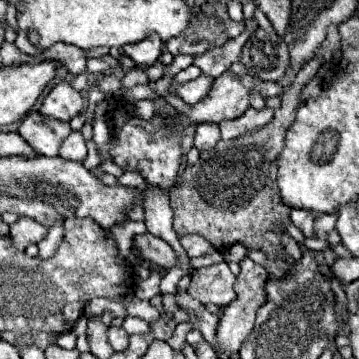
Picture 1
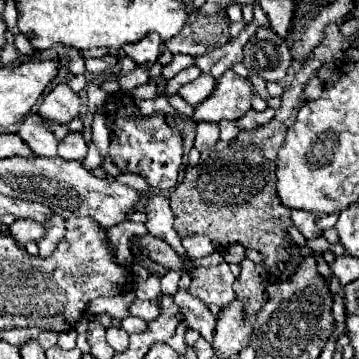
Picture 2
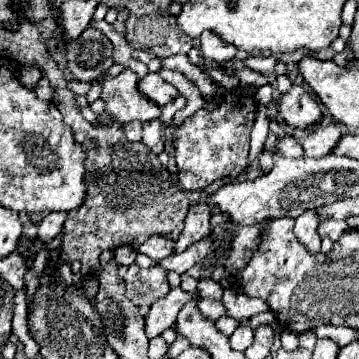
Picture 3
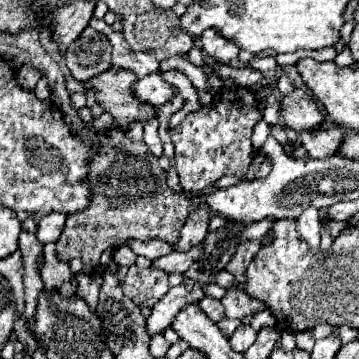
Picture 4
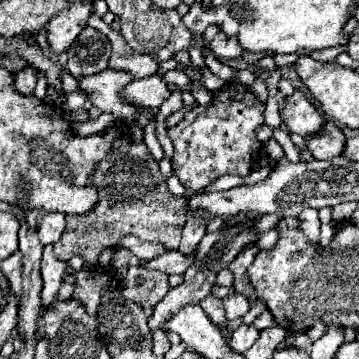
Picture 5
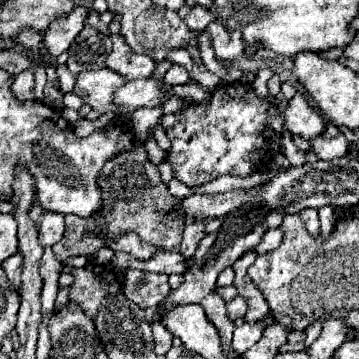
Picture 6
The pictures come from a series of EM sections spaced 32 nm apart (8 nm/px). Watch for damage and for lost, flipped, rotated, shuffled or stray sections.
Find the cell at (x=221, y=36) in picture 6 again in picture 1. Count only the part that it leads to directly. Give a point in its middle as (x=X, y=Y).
(x=146, y=52)

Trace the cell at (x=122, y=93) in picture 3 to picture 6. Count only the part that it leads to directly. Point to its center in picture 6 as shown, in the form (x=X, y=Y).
(x=96, y=89)

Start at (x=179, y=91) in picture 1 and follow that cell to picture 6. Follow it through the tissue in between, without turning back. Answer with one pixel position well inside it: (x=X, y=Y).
(x=147, y=92)

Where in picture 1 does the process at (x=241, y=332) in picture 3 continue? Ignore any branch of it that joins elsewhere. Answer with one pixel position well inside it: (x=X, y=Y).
(x=117, y=338)

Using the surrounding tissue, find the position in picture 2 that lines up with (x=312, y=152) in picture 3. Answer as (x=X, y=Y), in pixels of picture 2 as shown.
(x=46, y=152)

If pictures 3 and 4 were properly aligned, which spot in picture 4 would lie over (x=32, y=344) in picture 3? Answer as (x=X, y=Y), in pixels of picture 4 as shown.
(x=32, y=344)

